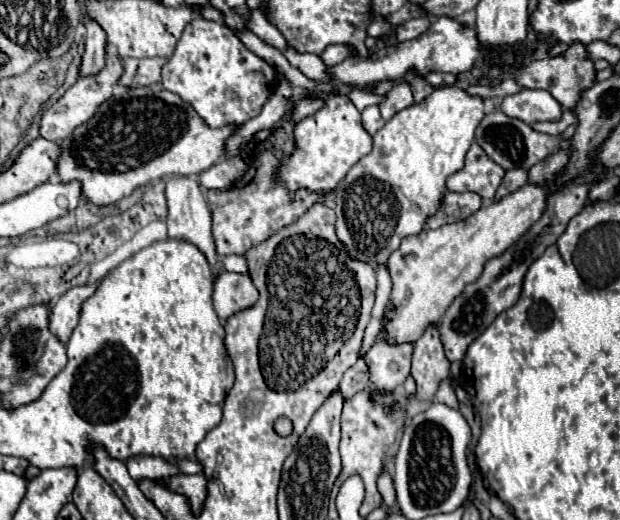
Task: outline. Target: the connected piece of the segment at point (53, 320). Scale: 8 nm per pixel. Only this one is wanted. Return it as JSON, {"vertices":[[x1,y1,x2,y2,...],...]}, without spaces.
{"vertices":[[76,286,64,292,52,306,50,306,50,316,48,316,48,330,58,336,62,344,68,342,72,330,78,324,80,318,80,308,82,302,86,302,94,294,96,286]]}

